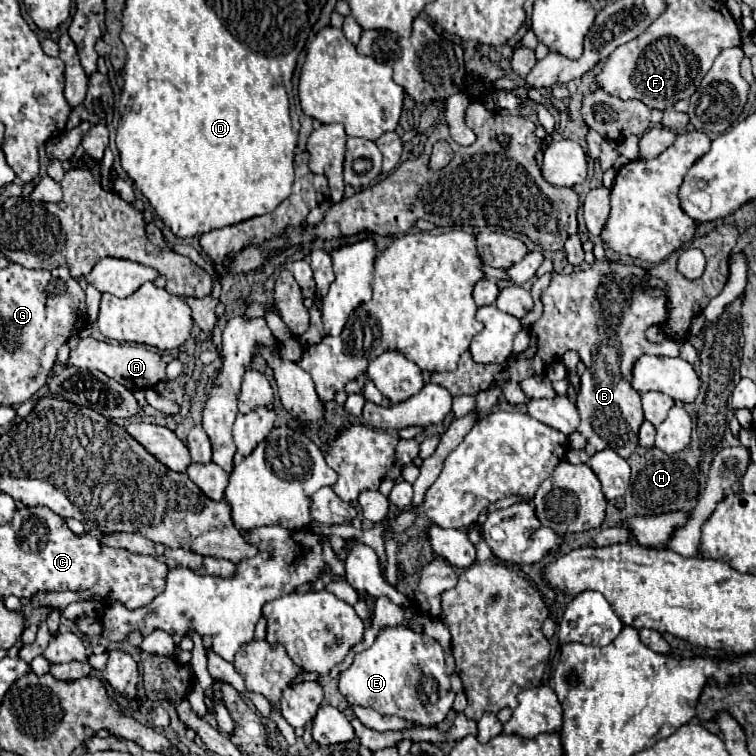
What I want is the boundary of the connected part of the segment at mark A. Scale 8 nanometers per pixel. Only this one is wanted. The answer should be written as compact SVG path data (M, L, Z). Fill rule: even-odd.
M92 337L82 339L76 349L70 351L68 361L64 367L88 367L88 369L98 369L104 375L116 379L130 391L140 391L148 387L156 387L160 381L168 381L166 375L166 363L162 361L162 355L142 347L142 345L130 345L130 343L110 343L110 341L96 341Z

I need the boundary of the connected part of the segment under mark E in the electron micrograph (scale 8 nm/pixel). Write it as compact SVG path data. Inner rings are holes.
M404 625L382 629L376 643L354 657L354 663L340 673L340 693L350 705L364 705L382 715L396 715L420 727L442 723L454 703L440 643Z

